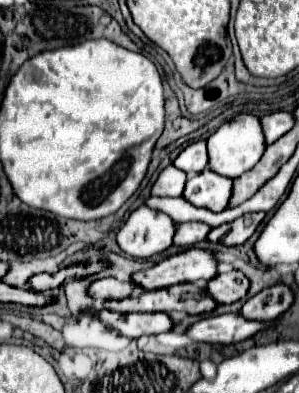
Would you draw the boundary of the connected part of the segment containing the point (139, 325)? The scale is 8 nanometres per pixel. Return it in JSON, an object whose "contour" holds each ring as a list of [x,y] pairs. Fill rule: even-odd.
{"contour":[[[103,310],[101,320],[107,326],[119,330],[123,336],[129,336],[129,338],[169,332],[175,326],[175,322],[163,312],[155,312],[155,314],[117,314],[117,312]]]}

